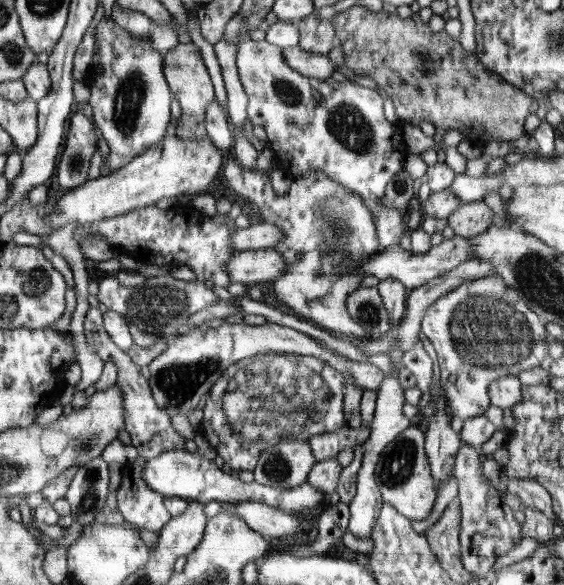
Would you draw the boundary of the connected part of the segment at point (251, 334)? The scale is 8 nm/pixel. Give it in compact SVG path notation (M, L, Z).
M244 321L240 324L224 322L217 328L209 327L206 332L199 328L190 329L177 336L163 353L149 362L145 368L145 375L151 386L152 397L160 409L164 409L171 417L177 414L188 415L198 406L200 399L214 387L228 367L236 361L268 353L296 353L316 357L320 362L328 363L341 372L342 376L348 370L354 375L354 386L358 386L360 392L365 390L378 392L385 379L384 371L378 369L376 365L368 361L357 362L341 356L335 357L330 351L322 349L320 343L306 333L269 321L264 325L249 325Z

